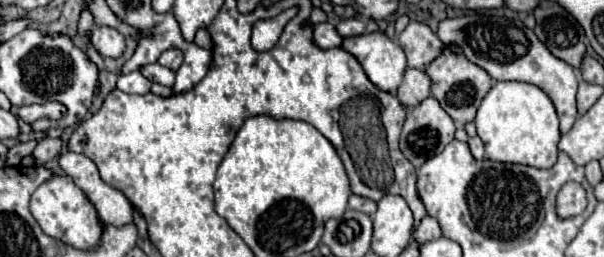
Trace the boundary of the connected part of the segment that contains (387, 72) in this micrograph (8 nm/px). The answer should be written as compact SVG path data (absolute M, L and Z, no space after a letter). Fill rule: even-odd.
M373 32L345 38L341 48L359 60L367 78L379 90L389 94L397 92L407 68L407 60L399 44L389 40L383 32Z

